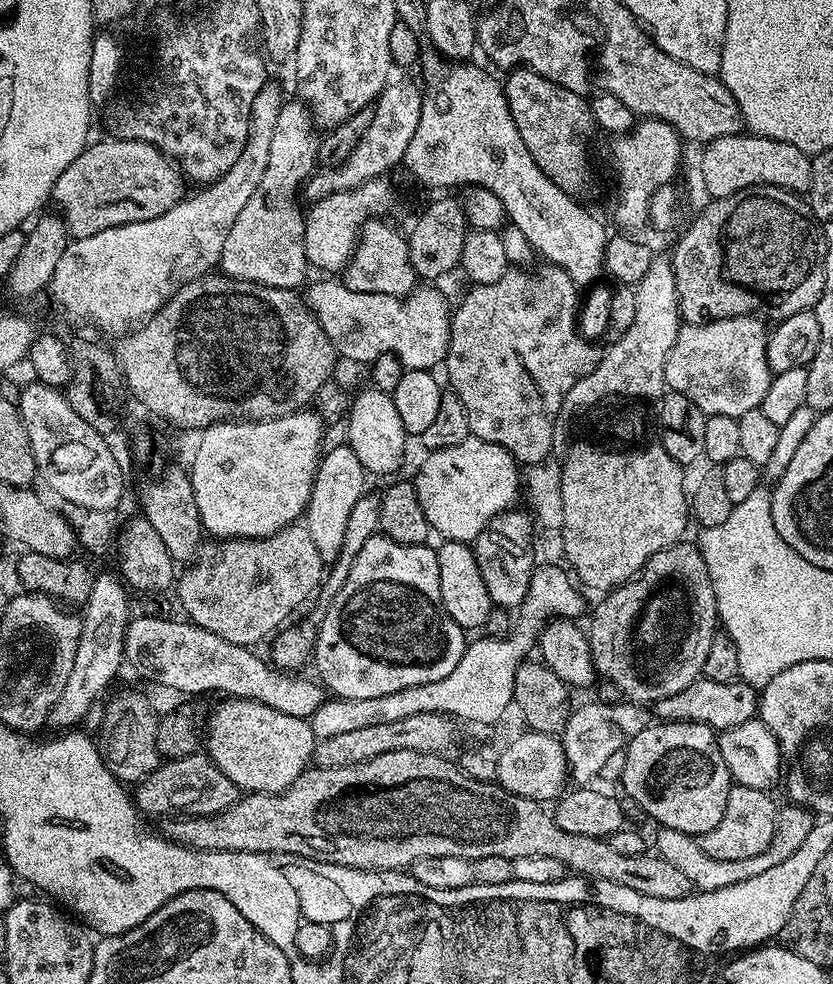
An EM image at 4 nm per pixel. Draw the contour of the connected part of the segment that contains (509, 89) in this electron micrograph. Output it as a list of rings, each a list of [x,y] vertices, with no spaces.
[[[529,68],[511,69],[507,76],[508,81],[502,84],[504,97],[526,150],[563,192],[579,197],[592,184],[592,164],[588,161],[588,135],[594,132],[591,103]]]

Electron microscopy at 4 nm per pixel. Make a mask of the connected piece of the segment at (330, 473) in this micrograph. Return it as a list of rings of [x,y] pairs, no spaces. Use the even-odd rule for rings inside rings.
[[[341,442],[340,445],[323,453],[317,465],[311,498],[308,499],[305,508],[304,525],[318,549],[319,556],[326,564],[332,563],[340,555],[347,519],[350,518],[355,503],[365,495],[366,480],[368,476],[364,466],[346,442]]]

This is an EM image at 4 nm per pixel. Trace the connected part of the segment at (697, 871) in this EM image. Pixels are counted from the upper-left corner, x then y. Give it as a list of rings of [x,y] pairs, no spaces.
[[[791,802],[785,803],[776,814],[776,833],[772,845],[762,854],[754,854],[754,858],[710,858],[698,843],[697,837],[686,834],[682,830],[657,827],[655,855],[666,858],[678,870],[683,870],[686,878],[690,878],[693,889],[709,892],[720,890],[722,886],[734,886],[734,882],[744,882],[746,878],[754,878],[770,870],[770,866],[778,866],[778,862],[786,862],[802,842],[806,842],[806,834],[810,834],[814,823],[813,813]]]

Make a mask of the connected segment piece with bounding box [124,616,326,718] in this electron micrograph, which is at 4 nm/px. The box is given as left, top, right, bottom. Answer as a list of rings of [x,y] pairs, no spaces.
[[[140,616],[129,619],[126,638],[124,639],[124,658],[129,665],[136,667],[140,676],[161,684],[164,688],[173,688],[176,692],[189,692],[196,696],[199,692],[224,692],[225,697],[241,700],[257,700],[282,714],[311,718],[319,710],[326,699],[326,689],[315,679],[307,680],[304,674],[292,675],[286,670],[277,670],[271,663],[259,660],[252,648],[243,648],[234,642],[226,642],[226,638],[218,638],[218,634],[210,634],[210,630],[202,630],[187,619],[167,620],[164,616]]]

